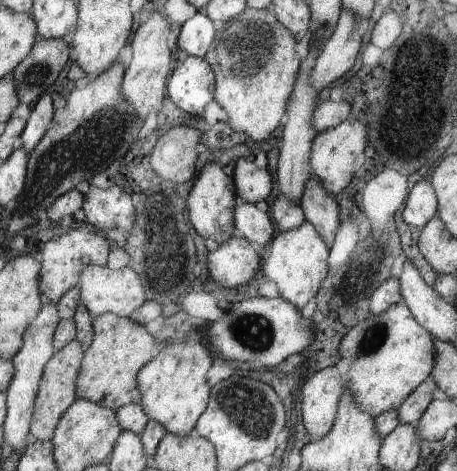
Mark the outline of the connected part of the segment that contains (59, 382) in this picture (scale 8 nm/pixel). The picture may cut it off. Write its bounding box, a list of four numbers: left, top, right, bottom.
[32,340,86,442]

